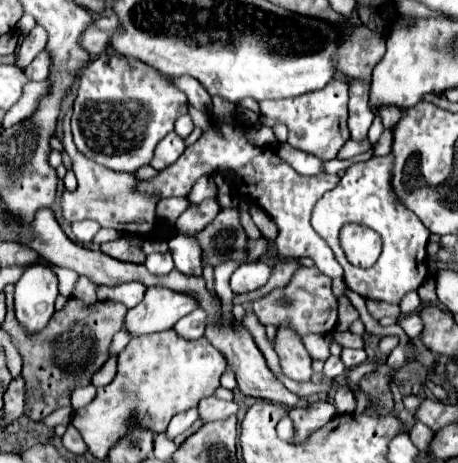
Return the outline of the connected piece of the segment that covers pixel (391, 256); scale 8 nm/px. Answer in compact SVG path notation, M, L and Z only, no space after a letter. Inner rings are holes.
M390 154L370 158L360 164L352 164L340 178L338 186L316 202L312 212L312 226L334 250L338 264L344 268L344 282L348 284L350 290L358 292L366 300L398 304L408 292L418 290L422 282L428 278L426 244L430 232L414 212L406 210L392 198L390 166L392 166ZM344 222L358 222L382 234L382 256L378 258L378 264L374 264L374 268L362 270L346 260L338 244L338 232L344 226Z

